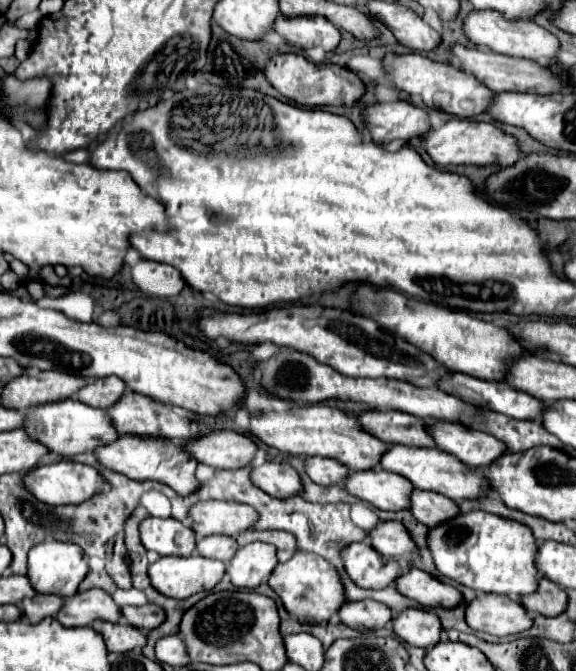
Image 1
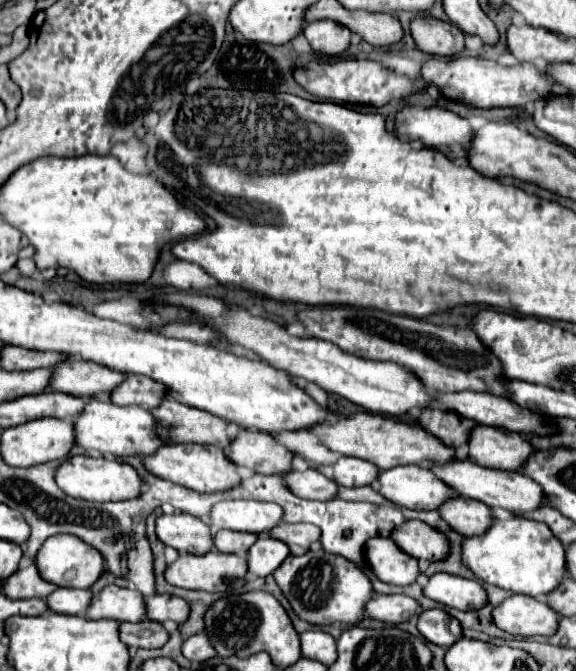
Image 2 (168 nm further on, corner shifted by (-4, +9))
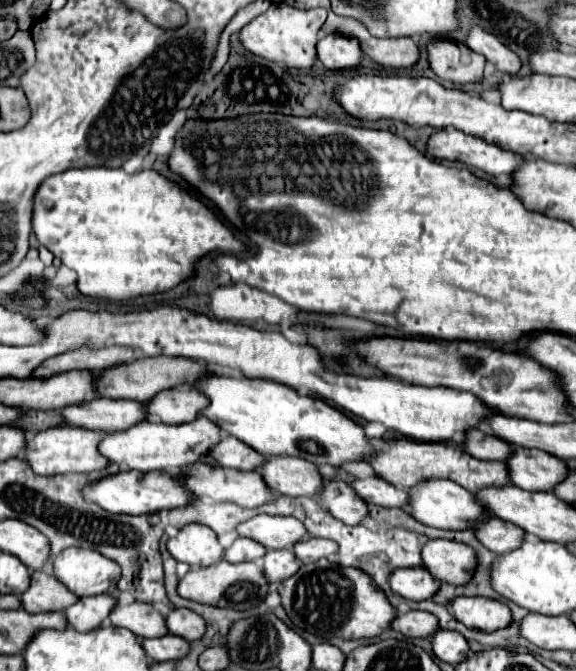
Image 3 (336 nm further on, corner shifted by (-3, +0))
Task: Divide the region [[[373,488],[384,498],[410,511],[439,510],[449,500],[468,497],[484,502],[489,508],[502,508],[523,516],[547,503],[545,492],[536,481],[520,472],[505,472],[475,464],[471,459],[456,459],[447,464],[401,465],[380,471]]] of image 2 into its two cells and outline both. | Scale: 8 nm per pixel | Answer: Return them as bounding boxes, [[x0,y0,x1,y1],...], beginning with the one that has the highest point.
[[430,459,548,516],[373,465,462,511]]

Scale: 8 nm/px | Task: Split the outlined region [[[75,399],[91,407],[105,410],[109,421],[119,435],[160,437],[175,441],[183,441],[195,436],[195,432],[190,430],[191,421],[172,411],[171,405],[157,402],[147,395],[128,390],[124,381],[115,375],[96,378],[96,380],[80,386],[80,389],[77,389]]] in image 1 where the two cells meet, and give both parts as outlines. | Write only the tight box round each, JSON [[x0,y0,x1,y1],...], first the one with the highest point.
[[75,375,128,410],[105,390,195,441]]

